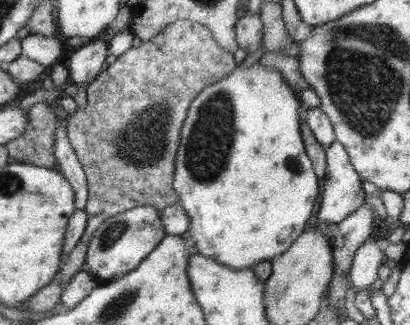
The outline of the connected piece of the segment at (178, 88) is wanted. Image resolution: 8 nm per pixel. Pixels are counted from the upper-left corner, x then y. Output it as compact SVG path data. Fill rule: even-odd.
M178 19L168 24L156 37L143 41L138 47L129 48L89 83L87 105L78 107L75 113L66 117L68 141L87 174L88 201L84 209L87 213L85 232L60 269L63 276L59 284L62 287L72 279L72 275L83 269L88 244L103 221L141 205L153 205L163 210L178 203L173 177L180 127L186 119L186 111L205 87L216 83L237 66L233 54L218 45L208 27L189 19Z

